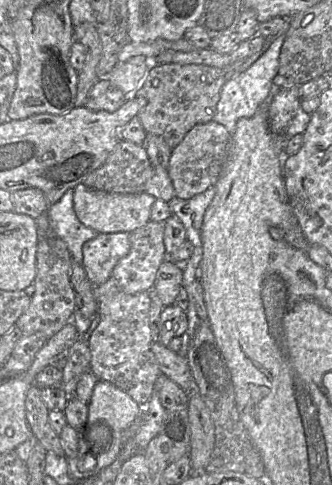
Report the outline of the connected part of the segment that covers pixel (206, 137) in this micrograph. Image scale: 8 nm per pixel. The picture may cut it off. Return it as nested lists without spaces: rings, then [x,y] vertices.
[[[214,120],[195,125],[185,135],[172,149],[167,168],[176,198],[190,199],[216,184],[227,158],[230,140],[231,134],[226,127]]]

